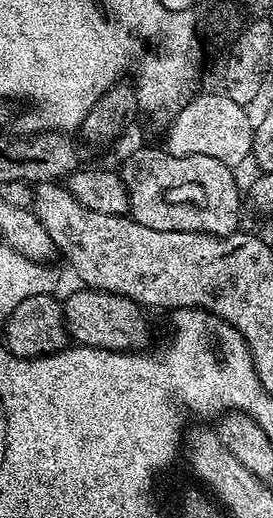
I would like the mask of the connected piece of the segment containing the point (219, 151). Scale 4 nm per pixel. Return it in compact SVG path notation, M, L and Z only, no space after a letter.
M221 90L195 95L169 121L164 147L174 156L207 156L237 169L238 164L251 159L255 121L246 112L243 105L232 102Z

